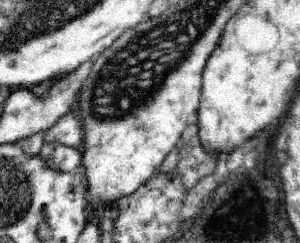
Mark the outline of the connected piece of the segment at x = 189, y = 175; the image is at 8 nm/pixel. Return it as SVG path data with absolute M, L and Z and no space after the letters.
M197 125L187 126L175 145L179 151L176 169L188 189L193 188L202 177L212 173L218 161L217 155L206 153L202 149L201 143L198 143L197 133Z

